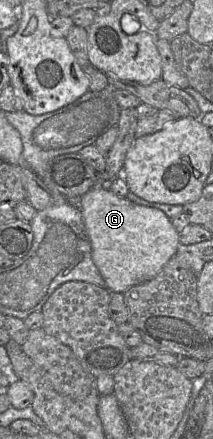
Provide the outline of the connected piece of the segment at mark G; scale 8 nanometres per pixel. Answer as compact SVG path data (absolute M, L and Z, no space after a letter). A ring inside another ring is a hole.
M91 189L79 198L79 208L91 244L92 260L110 292L123 293L153 278L179 246L179 233L161 210L118 197L107 189Z

